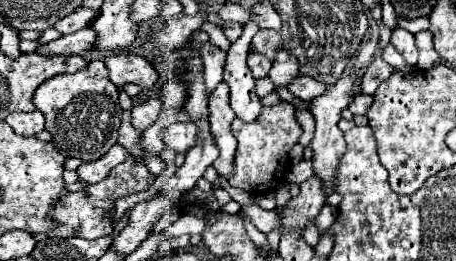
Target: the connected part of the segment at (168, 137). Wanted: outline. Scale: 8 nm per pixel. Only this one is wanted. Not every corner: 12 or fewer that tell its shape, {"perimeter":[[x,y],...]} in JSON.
{"perimeter":[[175,122],[163,132],[163,142],[187,154],[199,142],[193,122]]}

